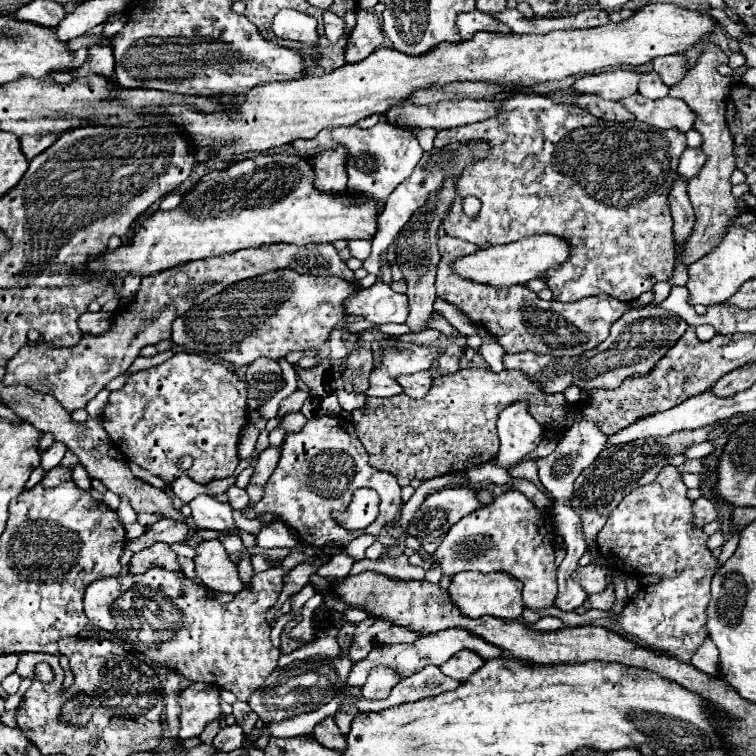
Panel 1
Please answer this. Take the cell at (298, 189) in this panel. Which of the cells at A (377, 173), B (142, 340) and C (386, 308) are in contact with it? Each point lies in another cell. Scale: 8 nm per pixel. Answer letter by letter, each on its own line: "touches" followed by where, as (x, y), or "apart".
A: touches (362, 194)
B: touches (236, 251)
C: apart

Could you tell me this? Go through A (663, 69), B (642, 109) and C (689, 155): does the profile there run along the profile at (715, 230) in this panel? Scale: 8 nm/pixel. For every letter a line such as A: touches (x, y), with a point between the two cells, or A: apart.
A: touches (681, 79)
B: touches (686, 105)
C: touches (702, 166)

